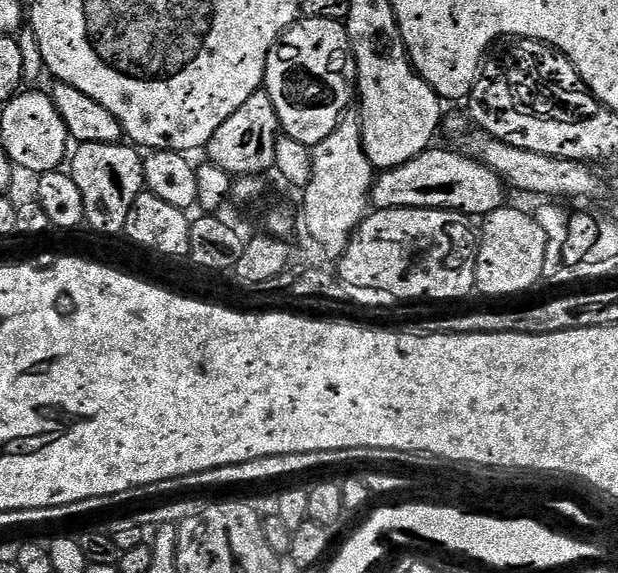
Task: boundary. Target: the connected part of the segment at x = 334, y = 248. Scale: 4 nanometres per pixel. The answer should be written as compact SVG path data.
M347 111L342 114L342 121L319 145L313 146L314 158L312 159L312 179L304 190L306 198L302 201L301 214L306 215L306 229L310 237L327 253L331 259L341 257L362 220L368 216L372 209L372 190L376 180L374 164L368 159L362 142L362 115L358 111Z

